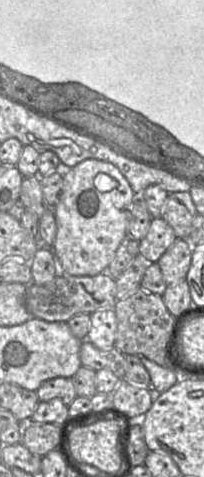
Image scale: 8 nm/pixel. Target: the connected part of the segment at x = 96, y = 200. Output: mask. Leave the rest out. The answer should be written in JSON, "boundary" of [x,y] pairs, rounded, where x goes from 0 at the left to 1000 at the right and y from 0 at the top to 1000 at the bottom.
{"boundary":[[[422,333],[353,352],[309,354],[304,394],[260,434],[279,484],[250,518],[289,570],[353,579],[466,579],[525,570],[583,514],[627,493],[632,444],[667,415],[618,373],[534,340]]]}

